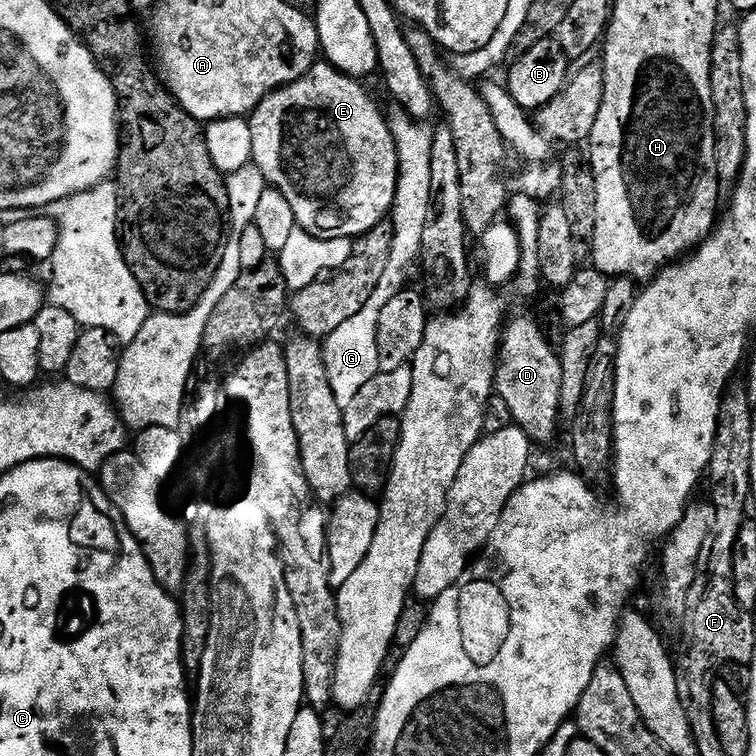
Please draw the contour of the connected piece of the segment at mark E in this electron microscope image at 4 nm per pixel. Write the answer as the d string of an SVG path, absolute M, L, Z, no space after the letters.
M317 62L313 68L302 78L298 78L293 84L287 84L284 88L279 88L277 92L270 95L250 113L250 123L253 132L253 154L251 163L256 165L258 170L262 170L265 185L279 190L282 198L290 202L290 210L294 210L296 215L296 226L309 235L321 238L349 237L359 238L366 235L370 230L381 227L389 219L392 211L392 203L396 197L396 183L398 182L398 154L396 153L396 143L392 137L392 131L388 128L388 121L385 113L380 113L378 105L372 101L372 96L363 88L361 81L354 76L345 76L339 72L333 64L327 62Z

